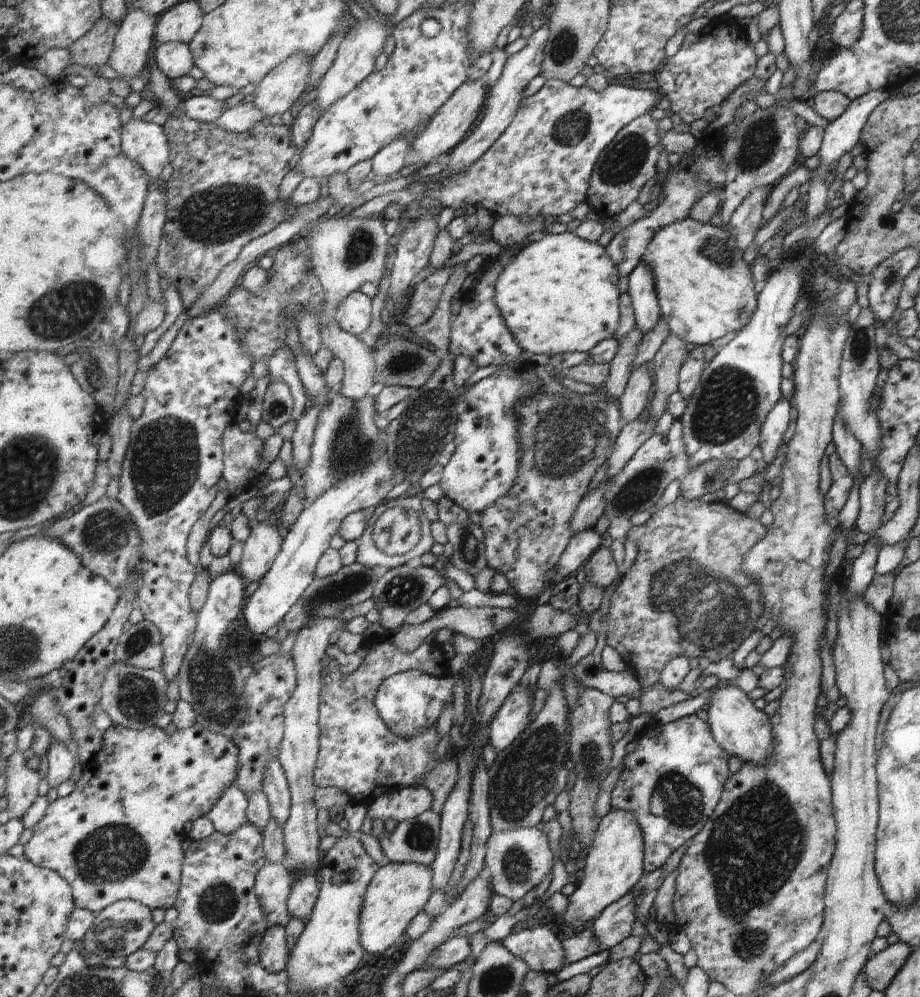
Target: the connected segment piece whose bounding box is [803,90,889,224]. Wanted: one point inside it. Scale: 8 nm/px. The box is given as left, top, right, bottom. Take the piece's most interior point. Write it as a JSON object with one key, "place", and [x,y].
{"place":[841,135]}

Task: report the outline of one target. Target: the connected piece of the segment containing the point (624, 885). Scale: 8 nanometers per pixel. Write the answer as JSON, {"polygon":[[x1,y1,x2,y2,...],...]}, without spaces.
{"polygon":[[609,810,599,820,591,848,583,852,585,868,581,870,577,890,569,896,569,906,567,912,561,914,561,920,571,928,581,928,587,920,595,920,607,906,621,900,645,876,643,850,643,832,633,812]]}

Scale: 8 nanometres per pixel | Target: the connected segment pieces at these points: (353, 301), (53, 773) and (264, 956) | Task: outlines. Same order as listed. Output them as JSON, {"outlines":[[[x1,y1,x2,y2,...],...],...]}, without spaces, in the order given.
{"outlines":[[[353,292,349,298,345,298,345,302,335,310,335,320,339,322,339,326,353,334,353,336,365,336,365,330,371,324,371,298,365,296,363,292]],[[53,742,51,752,45,756,47,764,47,782,51,788,59,788,63,782,67,782,75,772,75,756,69,752,65,744]],[[269,928,267,936,261,944,261,960,263,966,271,974,281,974,289,970,289,942,287,942,287,930,285,928]]]}

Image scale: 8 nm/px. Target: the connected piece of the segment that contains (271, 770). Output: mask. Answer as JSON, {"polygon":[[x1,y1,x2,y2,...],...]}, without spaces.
{"polygon":[[279,760,267,764,267,776,263,780,263,786,273,808,273,818,279,822,281,828,285,828,291,818,293,796,291,796,291,784,287,772]]}

